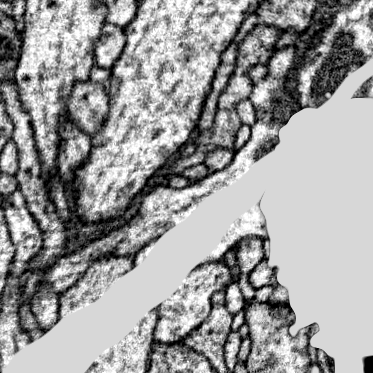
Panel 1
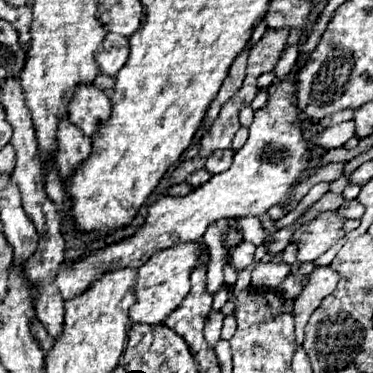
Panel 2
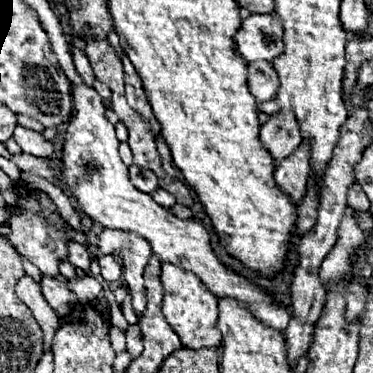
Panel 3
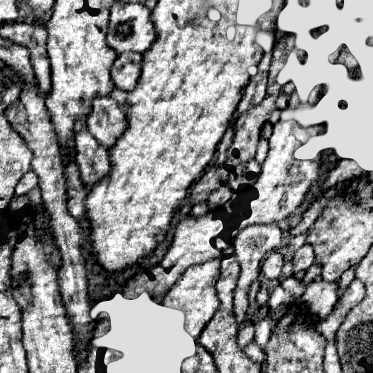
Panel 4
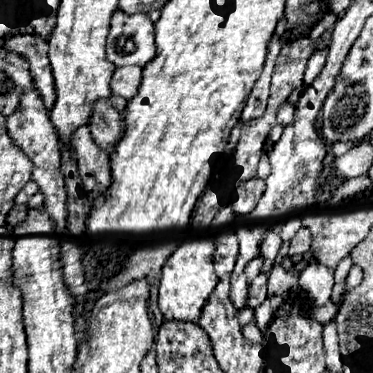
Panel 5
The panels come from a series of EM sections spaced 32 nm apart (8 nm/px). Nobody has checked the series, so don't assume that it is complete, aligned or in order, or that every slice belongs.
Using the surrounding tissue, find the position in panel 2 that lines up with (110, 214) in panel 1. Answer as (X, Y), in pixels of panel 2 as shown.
(113, 221)

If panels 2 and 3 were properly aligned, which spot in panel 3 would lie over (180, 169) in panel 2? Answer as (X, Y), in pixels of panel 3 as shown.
(182, 190)

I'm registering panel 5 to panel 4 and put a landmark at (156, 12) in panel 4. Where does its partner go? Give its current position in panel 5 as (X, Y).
(157, 26)

